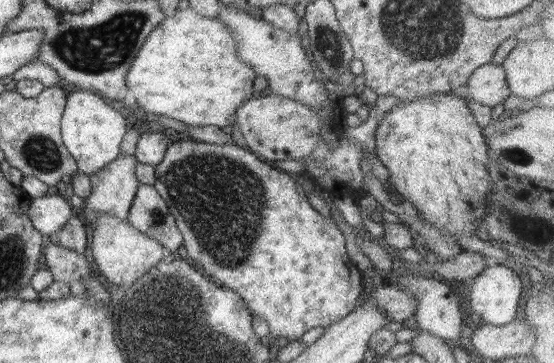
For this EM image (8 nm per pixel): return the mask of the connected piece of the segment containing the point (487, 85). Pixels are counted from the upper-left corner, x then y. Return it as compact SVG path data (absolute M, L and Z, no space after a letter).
M493 63L476 68L469 75L463 90L469 99L491 108L502 104L510 96L502 66Z

